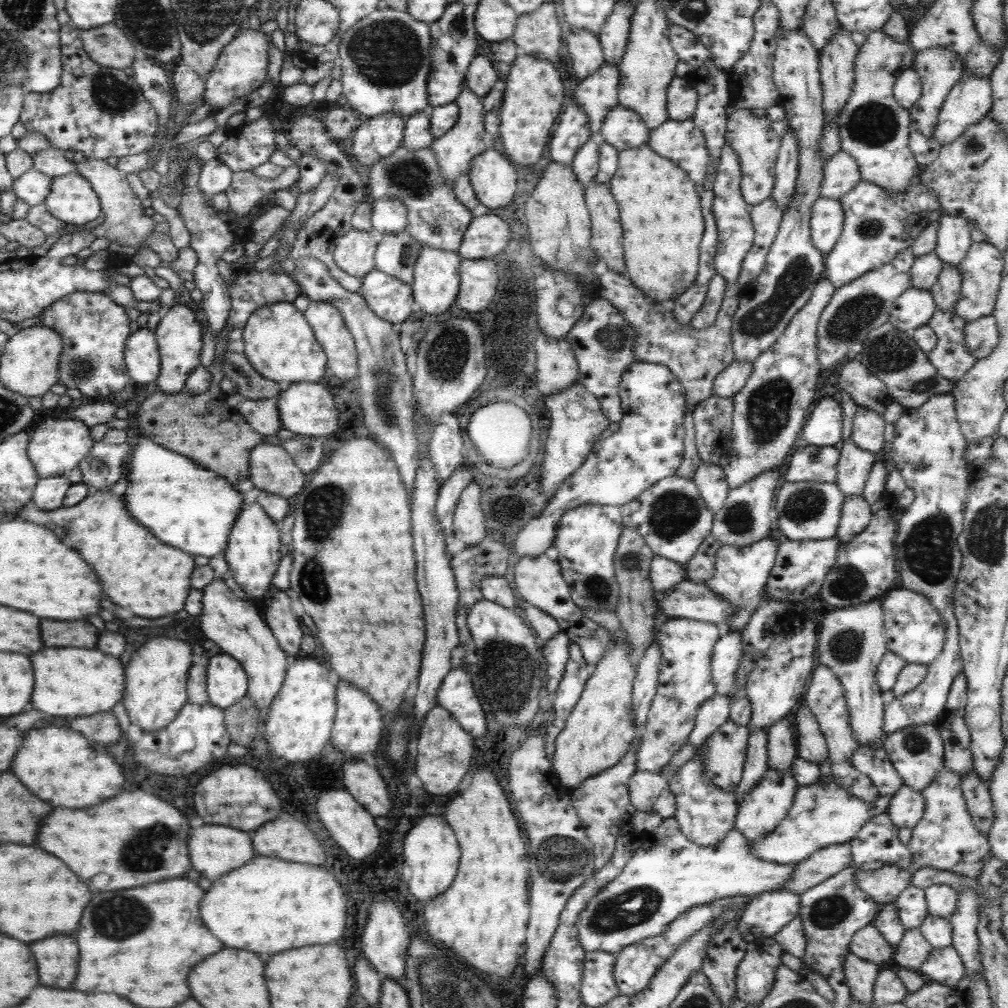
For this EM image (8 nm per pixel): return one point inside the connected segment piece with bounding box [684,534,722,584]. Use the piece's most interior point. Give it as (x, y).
(702, 566)

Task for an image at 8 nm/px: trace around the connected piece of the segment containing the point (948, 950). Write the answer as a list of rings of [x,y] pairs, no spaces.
[[[952,945],[944,948],[933,948],[928,959],[918,970],[925,978],[952,988],[965,975],[965,968],[958,951]]]

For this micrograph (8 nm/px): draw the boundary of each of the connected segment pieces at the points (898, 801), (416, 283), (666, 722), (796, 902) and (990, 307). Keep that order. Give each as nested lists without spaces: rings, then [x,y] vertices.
[[[903,785],[889,802],[887,814],[898,828],[912,829],[925,814],[926,801],[920,791]]]
[[[428,246],[420,250],[420,256],[416,258],[414,266],[411,290],[415,303],[420,305],[424,314],[441,315],[457,302],[461,284],[460,262],[459,254],[452,250],[438,250]]]
[[[688,618],[666,619],[658,633],[656,644],[660,650],[658,688],[650,705],[650,712],[643,728],[637,770],[658,772],[669,764],[676,751],[688,742],[700,706],[716,690],[712,682],[712,653],[722,628],[711,622]]]
[[[787,891],[764,892],[754,895],[740,918],[736,928],[744,940],[751,940],[759,931],[773,937],[783,926],[799,916],[800,898]]]
[[[973,241],[964,260],[957,266],[962,276],[959,302],[954,306],[954,312],[966,322],[982,316],[990,316],[995,310],[997,294],[1003,271],[1004,256],[1000,249],[984,241]]]

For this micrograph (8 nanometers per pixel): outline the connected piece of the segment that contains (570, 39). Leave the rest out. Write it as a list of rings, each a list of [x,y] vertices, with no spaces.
[[[573,28],[566,37],[566,42],[576,78],[585,80],[605,61],[598,33],[592,33],[588,29]]]

